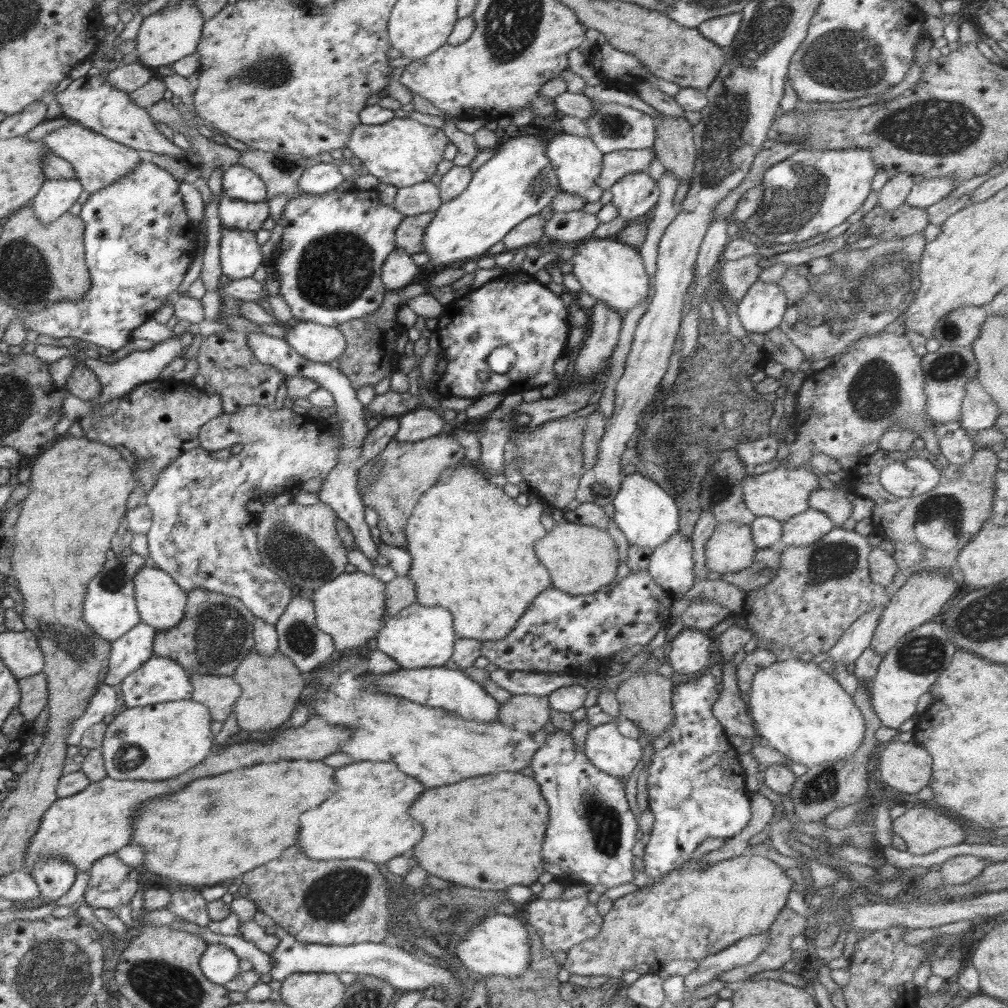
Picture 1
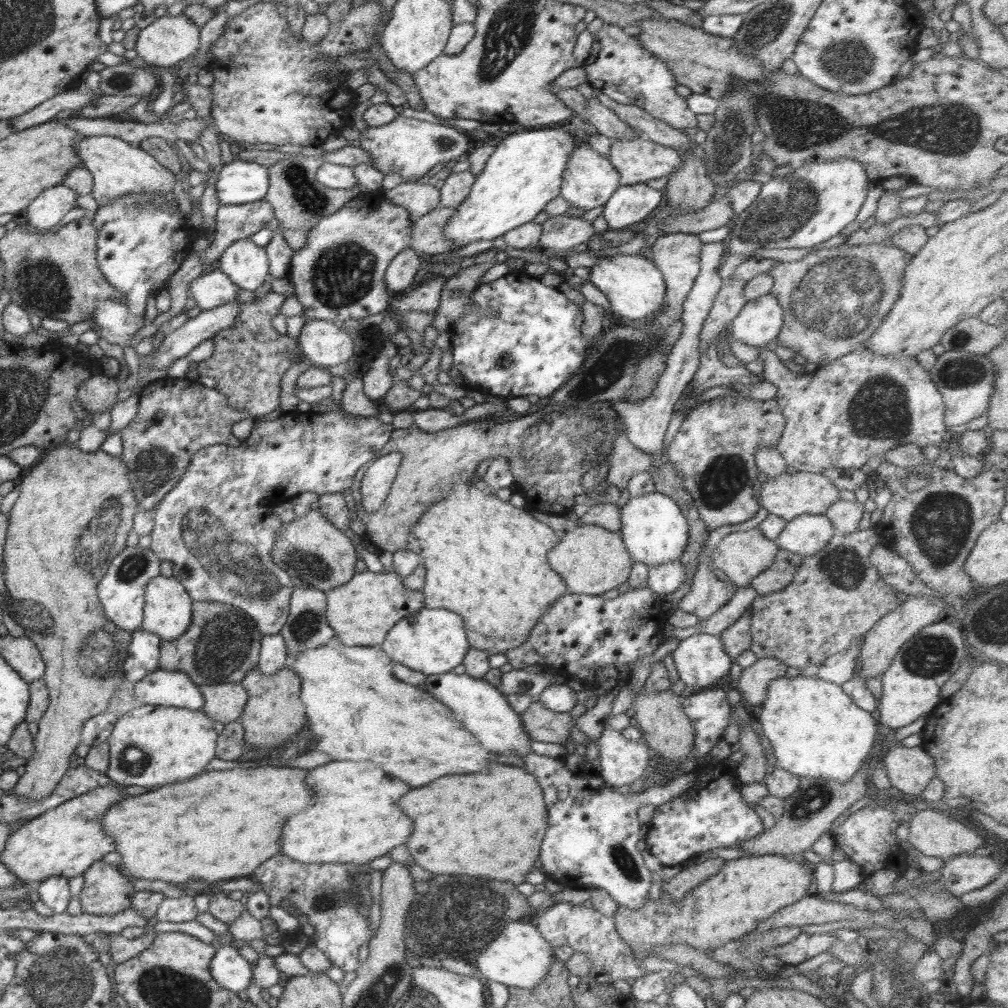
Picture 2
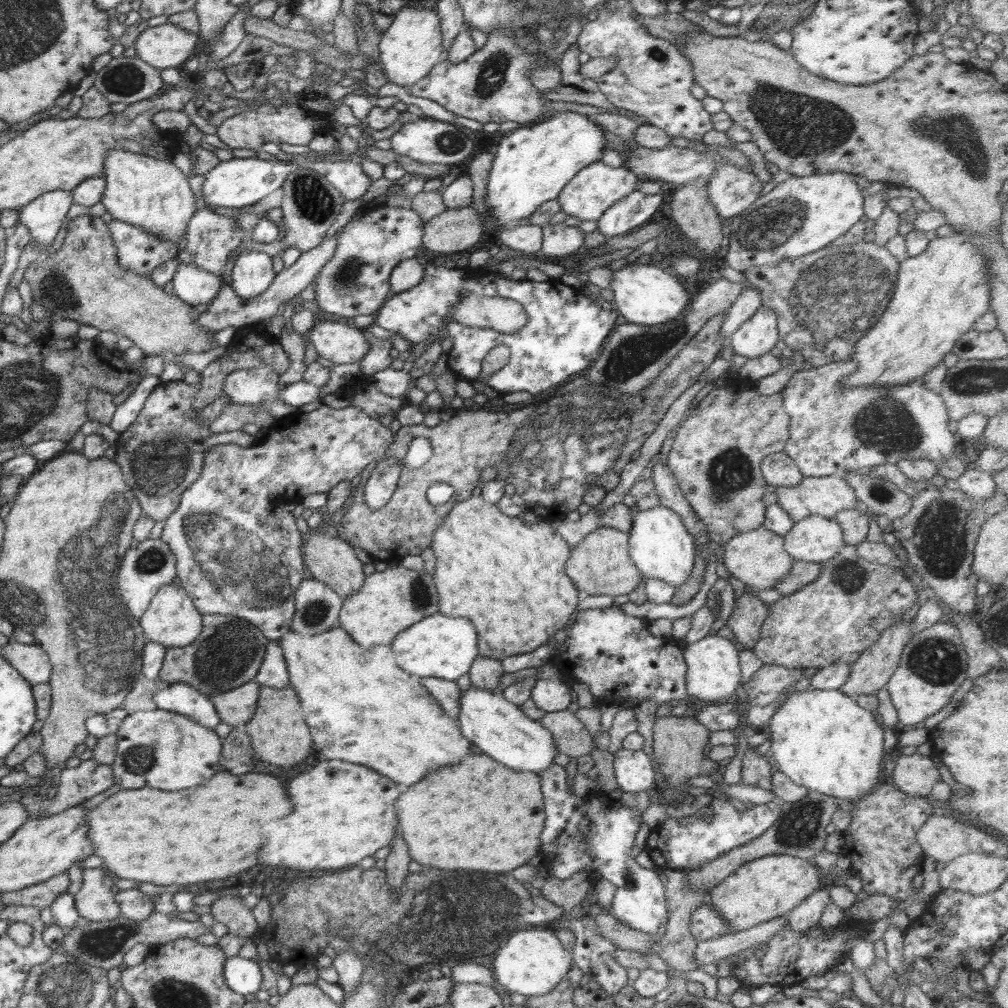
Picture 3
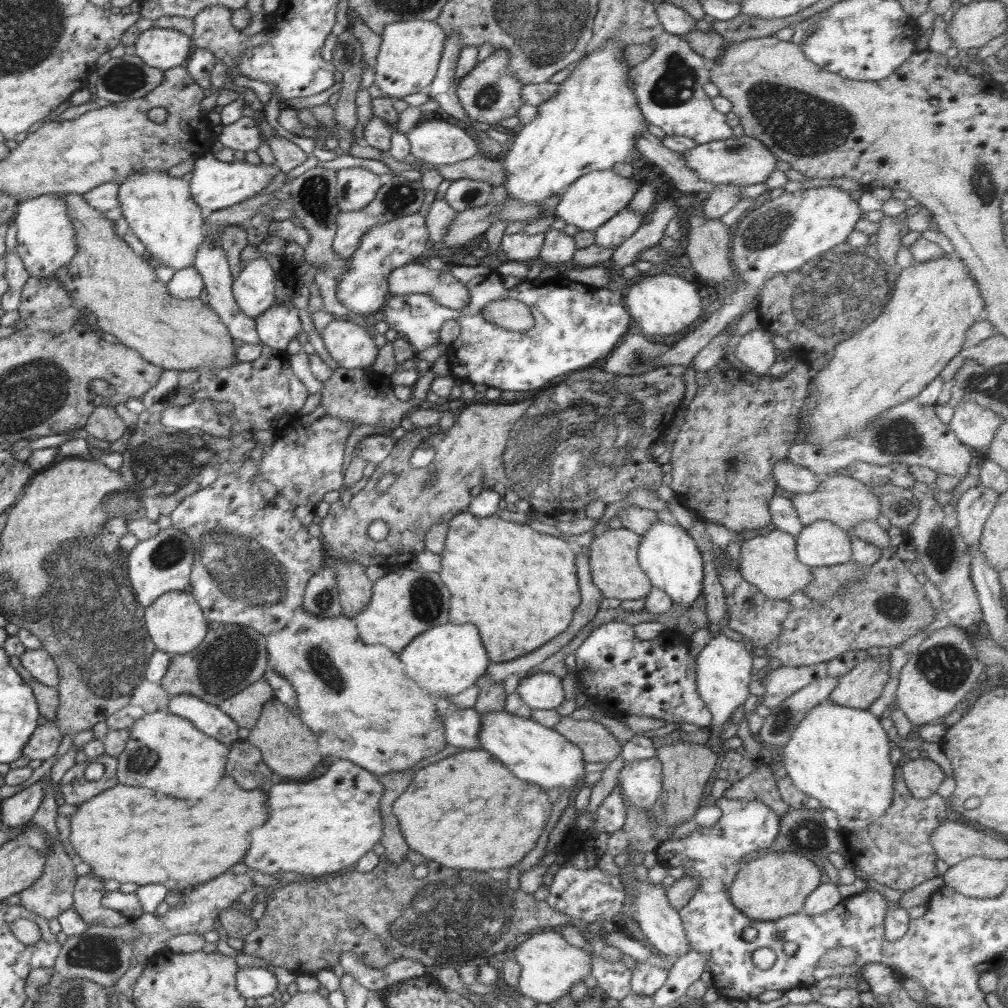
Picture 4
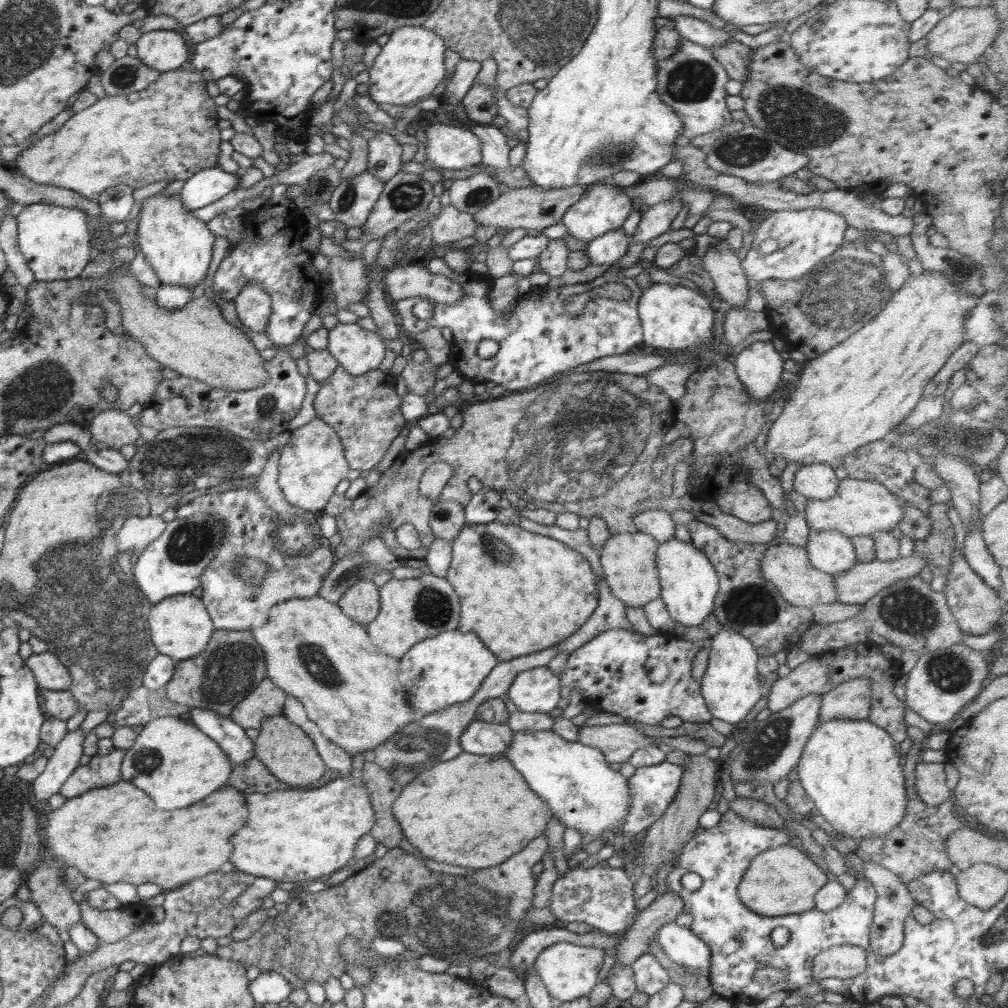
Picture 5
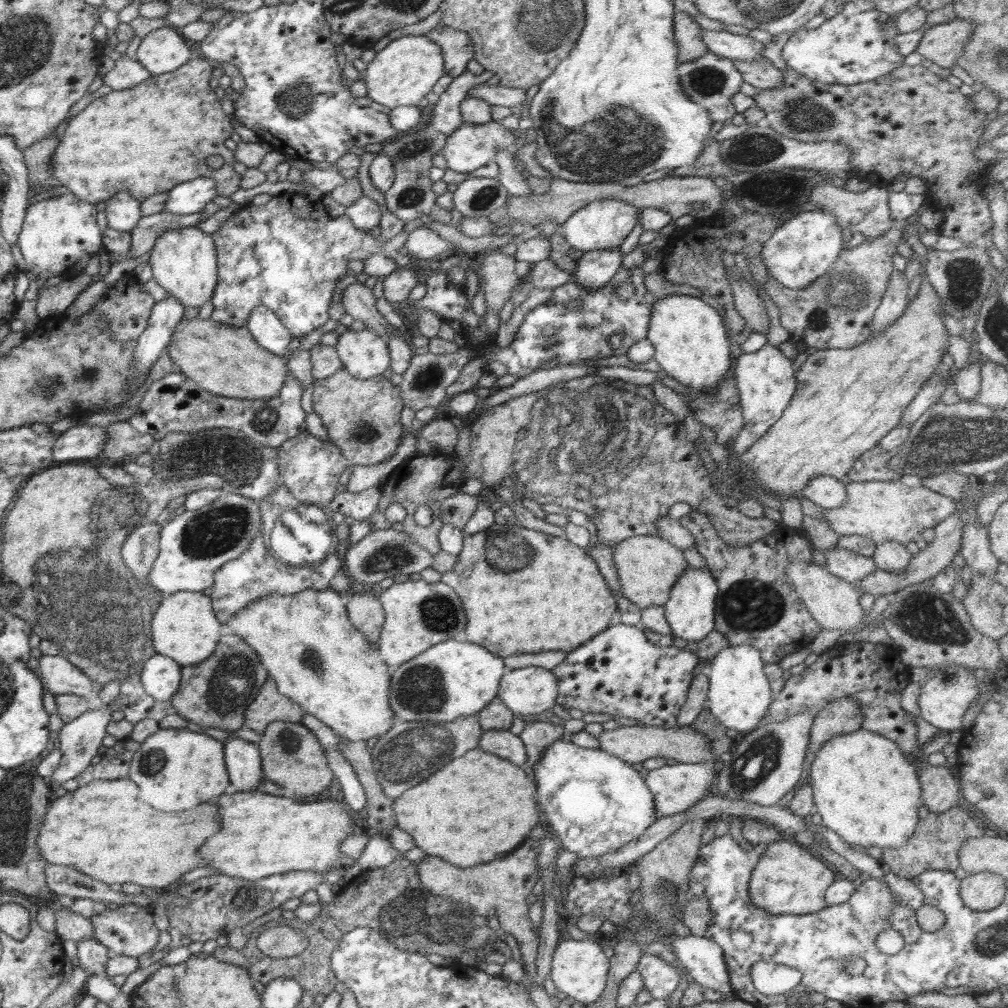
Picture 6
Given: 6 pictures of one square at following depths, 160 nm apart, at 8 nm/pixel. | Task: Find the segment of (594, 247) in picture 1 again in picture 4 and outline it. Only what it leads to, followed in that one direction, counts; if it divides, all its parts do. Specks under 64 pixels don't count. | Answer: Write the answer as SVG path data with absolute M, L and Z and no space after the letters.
M665 273L647 274L625 290L625 307L630 313L635 328L644 335L660 334L672 336L692 326L700 319L704 310L700 298L700 291L695 283L680 276Z

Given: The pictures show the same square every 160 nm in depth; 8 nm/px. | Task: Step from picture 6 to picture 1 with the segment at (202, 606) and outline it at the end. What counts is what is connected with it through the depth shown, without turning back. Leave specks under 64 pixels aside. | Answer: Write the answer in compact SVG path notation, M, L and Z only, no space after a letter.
M144 566L138 574L134 575L133 594L141 621L158 631L174 628L188 609L187 592L180 588L170 575L157 567Z

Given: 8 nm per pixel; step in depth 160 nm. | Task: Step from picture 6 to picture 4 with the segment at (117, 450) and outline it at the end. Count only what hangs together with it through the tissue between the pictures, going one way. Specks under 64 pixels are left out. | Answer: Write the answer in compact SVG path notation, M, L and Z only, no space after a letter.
M111 406L94 408L84 429L96 439L108 440L110 443L118 440L128 430L122 418Z

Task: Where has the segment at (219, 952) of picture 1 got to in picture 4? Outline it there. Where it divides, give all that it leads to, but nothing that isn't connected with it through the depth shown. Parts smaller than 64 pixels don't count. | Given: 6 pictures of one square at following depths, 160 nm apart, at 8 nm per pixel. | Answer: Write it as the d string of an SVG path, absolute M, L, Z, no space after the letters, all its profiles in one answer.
M240 967L235 975L236 988L244 999L266 997L277 989L274 973L263 967Z

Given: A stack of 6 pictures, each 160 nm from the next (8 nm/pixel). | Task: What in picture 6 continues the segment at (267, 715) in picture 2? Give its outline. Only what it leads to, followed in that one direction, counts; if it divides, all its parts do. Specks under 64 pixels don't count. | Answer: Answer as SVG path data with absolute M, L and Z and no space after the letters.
M274 721L267 724L256 743L264 778L294 792L299 800L318 799L335 777L315 734L301 723Z

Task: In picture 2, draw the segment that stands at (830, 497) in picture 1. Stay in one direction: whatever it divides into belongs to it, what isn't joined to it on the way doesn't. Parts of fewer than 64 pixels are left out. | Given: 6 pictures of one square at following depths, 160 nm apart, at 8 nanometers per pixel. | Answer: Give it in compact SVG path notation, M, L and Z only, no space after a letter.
M840 499L838 502L830 504L825 516L830 520L837 533L851 534L858 531L864 511L863 504L859 501Z

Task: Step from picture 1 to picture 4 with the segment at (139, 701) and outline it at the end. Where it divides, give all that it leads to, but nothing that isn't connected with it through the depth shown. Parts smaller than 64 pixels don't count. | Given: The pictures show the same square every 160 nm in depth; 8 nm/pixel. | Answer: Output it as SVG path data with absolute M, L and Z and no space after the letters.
M191 694L173 696L167 710L189 720L198 730L214 737L226 746L233 745L239 740L239 726L220 707L204 702Z

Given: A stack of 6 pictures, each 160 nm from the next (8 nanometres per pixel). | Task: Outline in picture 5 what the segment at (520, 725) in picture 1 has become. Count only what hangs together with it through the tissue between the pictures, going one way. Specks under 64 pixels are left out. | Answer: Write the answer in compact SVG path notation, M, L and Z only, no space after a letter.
M628 722L579 727L578 740L586 746L596 747L610 763L628 763L638 749L648 745L660 746L655 737L638 731Z

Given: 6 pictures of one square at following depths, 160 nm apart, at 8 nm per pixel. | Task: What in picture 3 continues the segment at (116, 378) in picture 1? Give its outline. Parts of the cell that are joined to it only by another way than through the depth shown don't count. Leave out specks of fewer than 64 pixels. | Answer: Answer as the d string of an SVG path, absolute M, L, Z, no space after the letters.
M339 230L336 235L323 240L319 245L312 247L310 250L301 252L301 255L296 259L296 262L294 262L292 266L284 268L280 273L276 274L274 280L270 283L270 286L262 294L255 296L254 298L249 298L248 300L241 299L230 285L223 282L220 292L218 292L218 296L213 298L211 303L207 306L207 310L200 313L198 316L198 325L204 327L205 330L211 330L211 332L218 332L219 330L224 330L228 327L243 330L246 326L253 327L258 321L264 321L266 318L276 316L278 312L281 311L281 304L285 301L292 300L294 297L300 297L300 292L307 286L310 286L310 283L315 279L315 276L320 272L320 269L328 262L328 260L333 258L336 252L337 240L339 239L337 238L337 234L340 231L341 230Z

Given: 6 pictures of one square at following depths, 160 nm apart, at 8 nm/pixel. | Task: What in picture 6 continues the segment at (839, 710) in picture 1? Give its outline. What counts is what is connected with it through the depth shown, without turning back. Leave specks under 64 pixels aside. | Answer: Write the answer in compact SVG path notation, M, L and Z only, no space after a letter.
M862 728L854 732L842 733L841 735L834 735L829 741L824 741L822 746L817 750L817 755L809 766L808 783L812 787L812 794L816 812L822 817L822 825L828 827L830 830L837 832L846 842L851 845L858 844L858 846L868 847L876 846L876 848L898 848L907 842L910 835L916 830L918 824L917 809L923 804L922 789L918 778L918 770L916 767L904 757L904 752L897 747L895 742L887 739L885 736L879 735L875 732L870 732Z

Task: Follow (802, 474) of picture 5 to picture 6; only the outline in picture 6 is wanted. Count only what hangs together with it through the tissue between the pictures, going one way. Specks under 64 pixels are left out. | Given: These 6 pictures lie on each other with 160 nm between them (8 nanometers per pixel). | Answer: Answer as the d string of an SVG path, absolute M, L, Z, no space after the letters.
M826 475L810 479L801 494L824 509L841 507L847 499L845 485L837 478Z

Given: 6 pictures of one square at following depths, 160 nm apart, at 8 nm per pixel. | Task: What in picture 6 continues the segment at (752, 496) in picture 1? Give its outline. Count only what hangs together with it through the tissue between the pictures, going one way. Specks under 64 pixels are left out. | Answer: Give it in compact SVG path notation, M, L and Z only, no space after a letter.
M900 480L851 481L845 486L847 499L838 508L823 509L824 520L838 537L864 536L876 545L882 542L898 542L906 547L909 542L920 540L920 532L936 528L942 520L958 509L958 502L949 496L934 492L925 486L910 487Z

